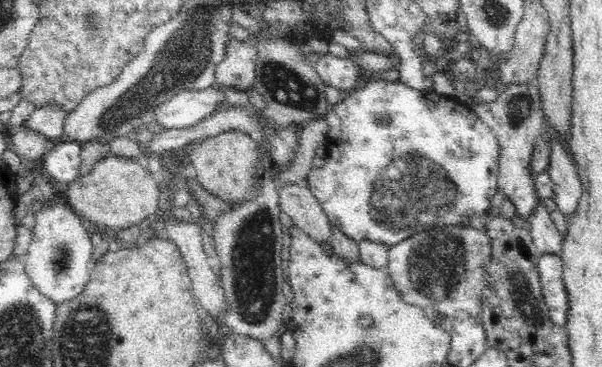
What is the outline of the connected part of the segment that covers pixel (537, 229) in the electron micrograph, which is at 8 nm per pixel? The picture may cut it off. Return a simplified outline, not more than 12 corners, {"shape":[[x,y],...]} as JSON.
{"shape":[[538,203],[528,231],[544,253],[557,254],[563,238],[550,212]]}

